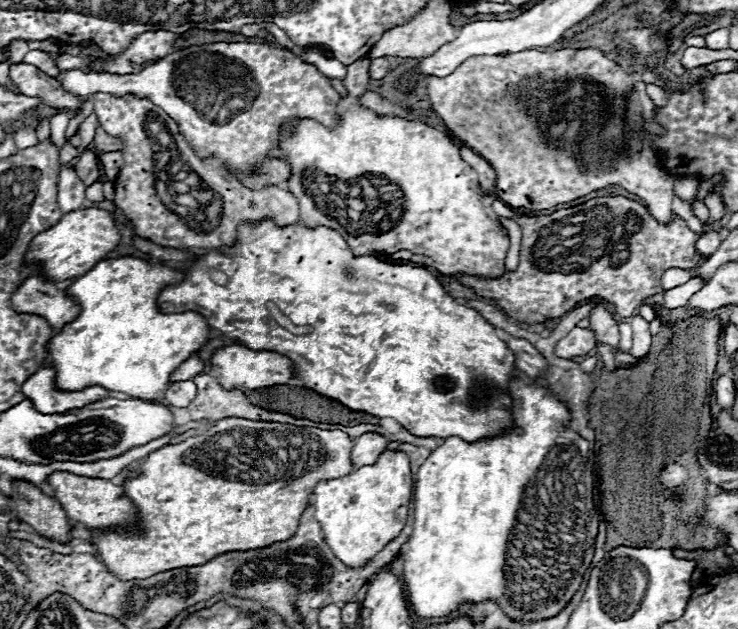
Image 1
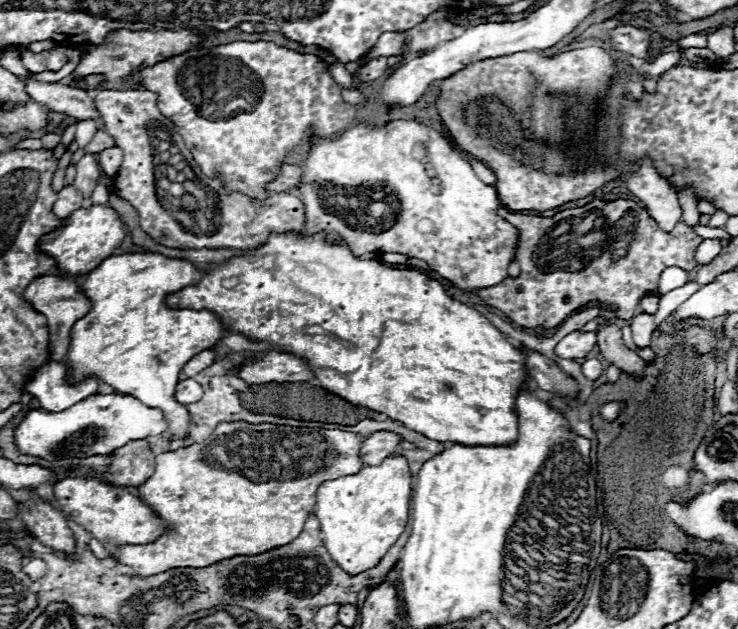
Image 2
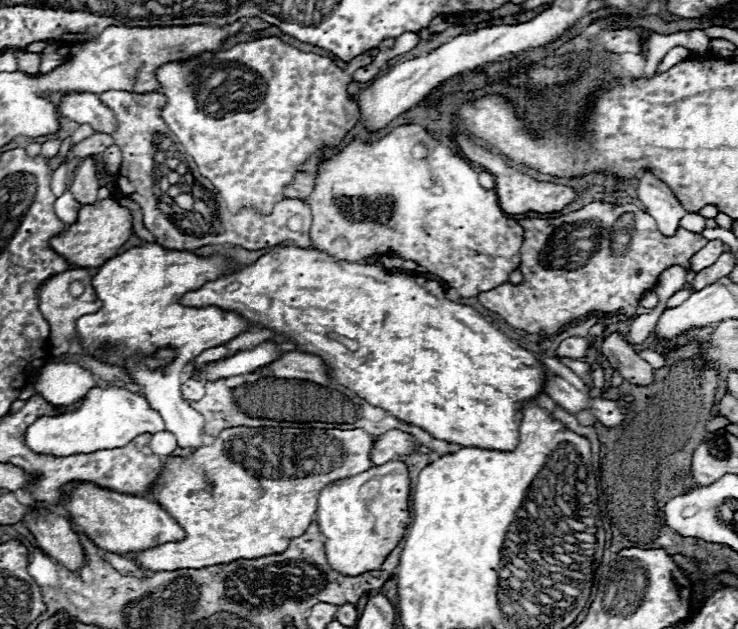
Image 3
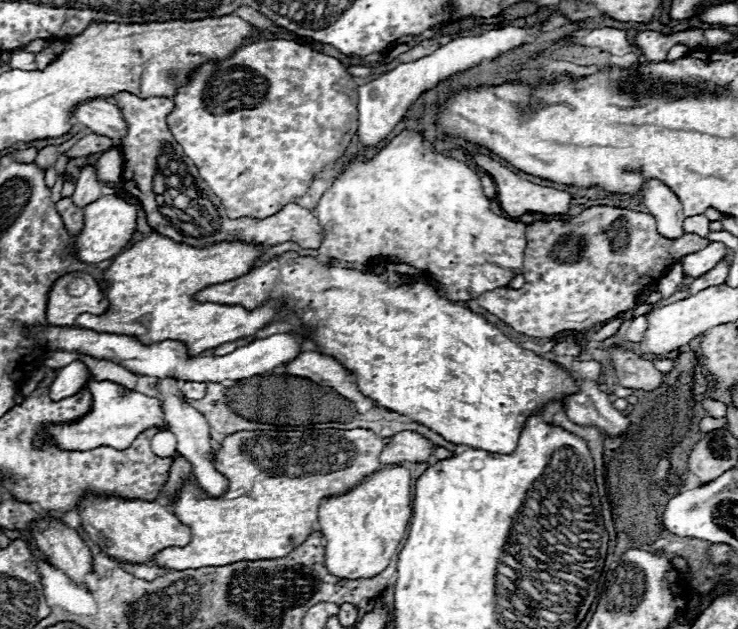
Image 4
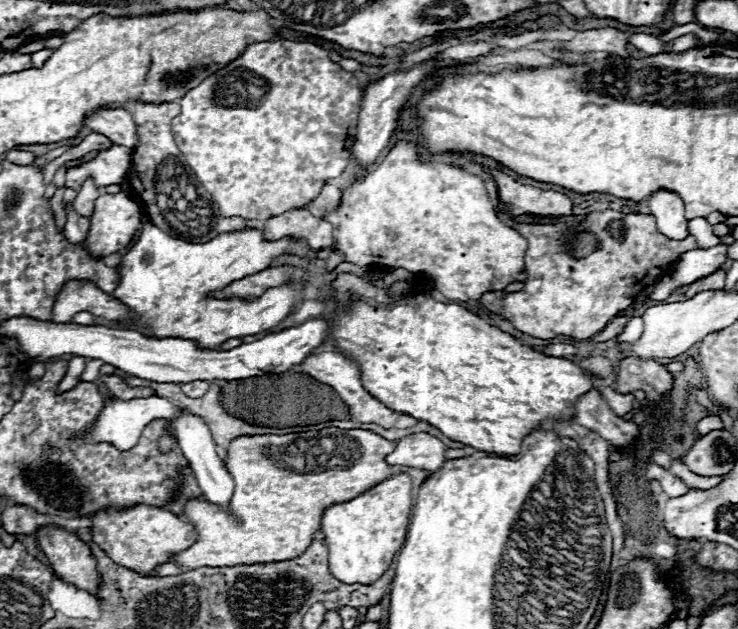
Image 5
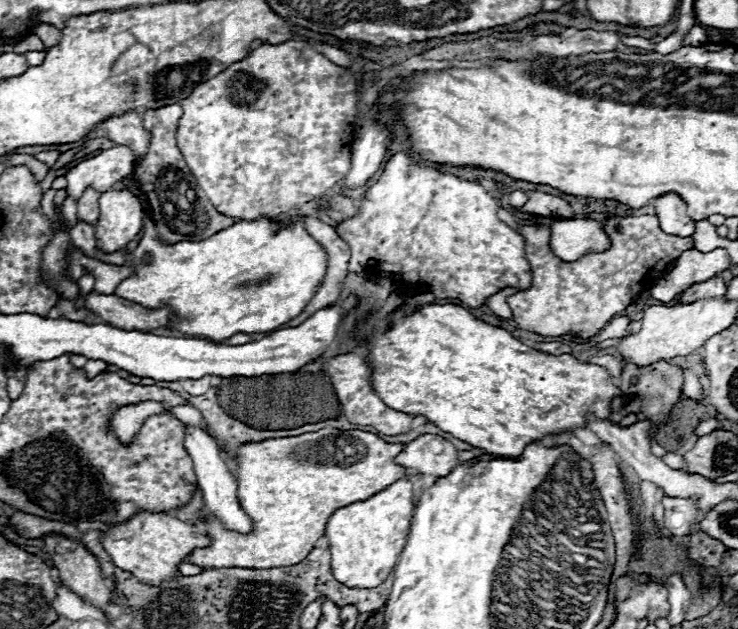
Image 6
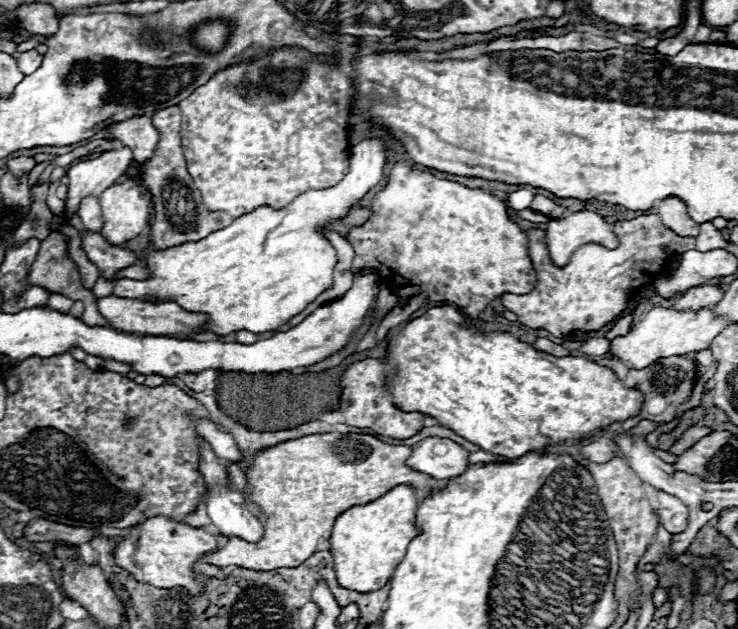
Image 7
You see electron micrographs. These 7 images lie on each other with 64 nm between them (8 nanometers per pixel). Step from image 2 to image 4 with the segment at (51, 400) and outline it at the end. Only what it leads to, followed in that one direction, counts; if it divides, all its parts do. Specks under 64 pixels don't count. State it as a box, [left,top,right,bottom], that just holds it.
[50,360,88,400]

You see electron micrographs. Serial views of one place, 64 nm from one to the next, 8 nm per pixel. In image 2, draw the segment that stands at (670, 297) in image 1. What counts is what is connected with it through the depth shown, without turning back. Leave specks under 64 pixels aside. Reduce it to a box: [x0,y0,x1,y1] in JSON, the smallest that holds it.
[656,282,700,326]

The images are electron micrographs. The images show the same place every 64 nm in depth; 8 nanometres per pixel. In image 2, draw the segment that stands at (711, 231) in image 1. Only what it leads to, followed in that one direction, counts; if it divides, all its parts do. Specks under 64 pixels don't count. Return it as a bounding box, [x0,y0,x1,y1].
[694,240,722,266]

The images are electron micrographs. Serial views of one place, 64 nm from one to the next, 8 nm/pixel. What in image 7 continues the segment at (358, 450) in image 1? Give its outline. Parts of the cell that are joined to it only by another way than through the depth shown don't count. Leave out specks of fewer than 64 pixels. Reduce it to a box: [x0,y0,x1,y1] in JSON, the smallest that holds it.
[406,438,470,480]

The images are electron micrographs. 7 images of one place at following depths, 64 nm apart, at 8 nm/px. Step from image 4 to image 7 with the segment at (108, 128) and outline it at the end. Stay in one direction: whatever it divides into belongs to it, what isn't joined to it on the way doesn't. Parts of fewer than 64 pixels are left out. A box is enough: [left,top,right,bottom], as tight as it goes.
[112,116,160,162]

